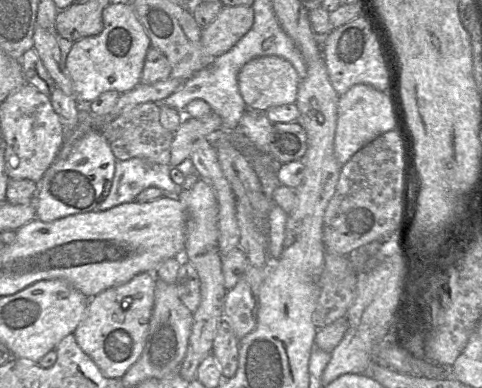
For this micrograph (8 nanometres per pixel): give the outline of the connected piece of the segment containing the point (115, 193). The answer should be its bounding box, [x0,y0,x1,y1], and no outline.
[95,158,181,211]

